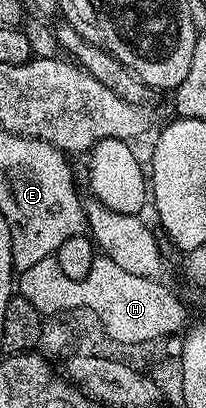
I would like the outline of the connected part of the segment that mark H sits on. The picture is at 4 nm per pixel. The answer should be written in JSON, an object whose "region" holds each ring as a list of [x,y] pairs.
{"region":[[[102,254],[96,255],[84,280],[65,278],[54,256],[36,262],[29,266],[29,270],[18,273],[17,292],[33,302],[38,312],[47,318],[55,318],[59,312],[65,312],[72,305],[87,304],[87,307],[99,312],[108,332],[119,340],[142,340],[143,337],[148,337],[157,342],[161,336],[171,336],[182,326],[185,312],[181,302],[172,300],[162,290],[162,283],[158,279],[129,274],[129,270],[117,266],[117,262]]]}

